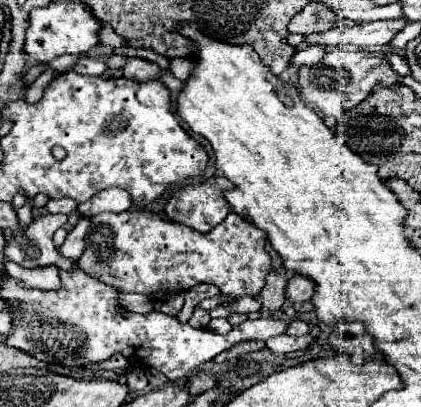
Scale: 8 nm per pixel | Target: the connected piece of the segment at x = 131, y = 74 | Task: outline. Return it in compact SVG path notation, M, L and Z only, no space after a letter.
M133 57L125 63L123 75L133 79L133 81L155 81L155 79L161 77L161 69L159 69L159 65L153 65L145 59Z

